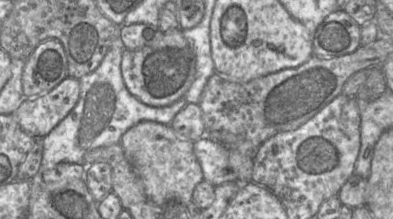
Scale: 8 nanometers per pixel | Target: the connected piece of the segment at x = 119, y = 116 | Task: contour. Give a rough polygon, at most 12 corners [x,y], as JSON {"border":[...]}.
{"border":[[116,39],[79,79],[77,104],[42,138],[41,171],[81,164],[141,121],[170,125],[122,78]]}

